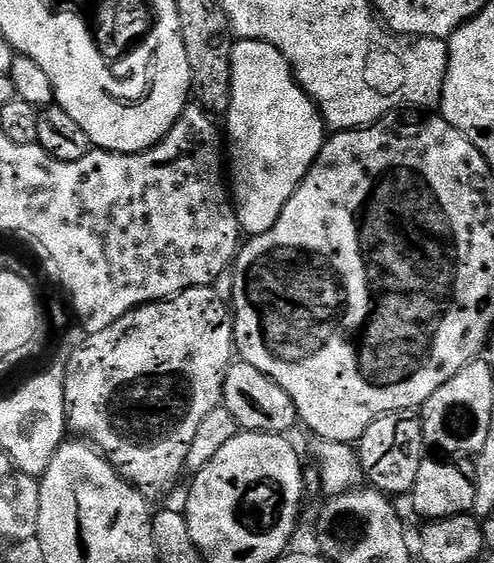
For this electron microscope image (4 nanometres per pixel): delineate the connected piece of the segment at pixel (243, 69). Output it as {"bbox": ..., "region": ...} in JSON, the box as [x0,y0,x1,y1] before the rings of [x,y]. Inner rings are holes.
{"bbox":[226,39,326,237],"region":[[[242,39],[232,45],[232,92],[226,122],[226,175],[230,180],[230,198],[241,232],[248,237],[261,235],[274,229],[274,221],[278,221],[286,201],[294,197],[294,189],[298,189],[323,149],[326,138],[324,119],[293,77],[286,57],[282,57],[274,45],[266,45],[257,39]]]}

